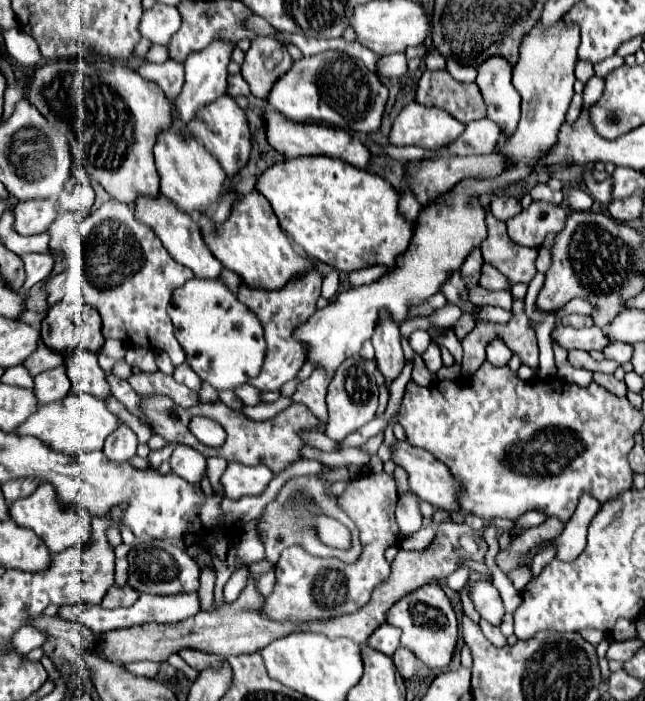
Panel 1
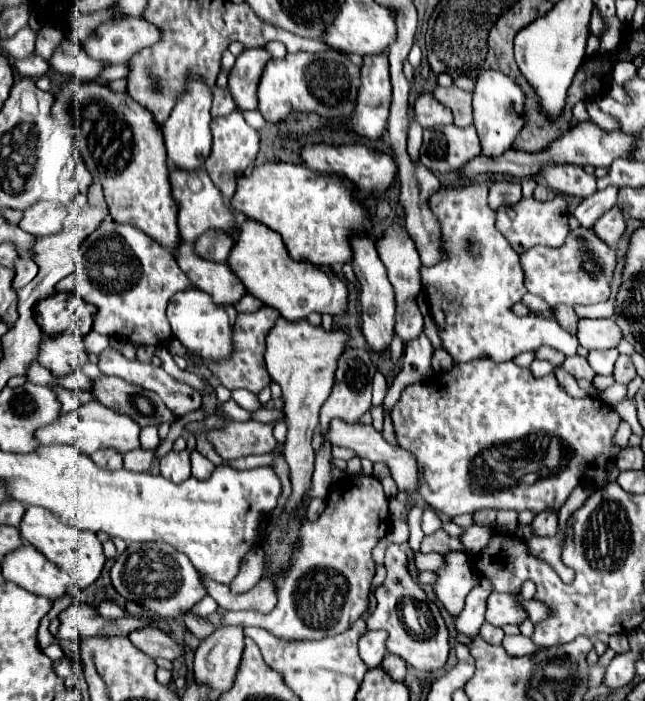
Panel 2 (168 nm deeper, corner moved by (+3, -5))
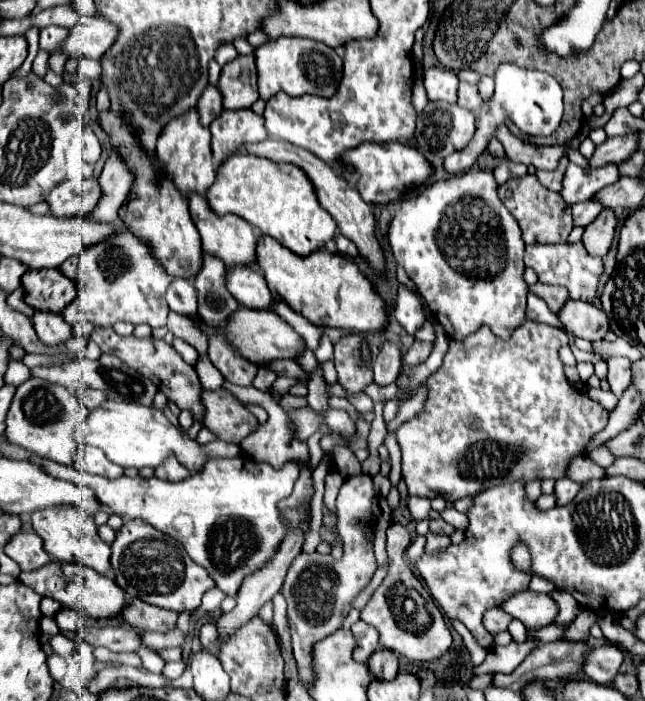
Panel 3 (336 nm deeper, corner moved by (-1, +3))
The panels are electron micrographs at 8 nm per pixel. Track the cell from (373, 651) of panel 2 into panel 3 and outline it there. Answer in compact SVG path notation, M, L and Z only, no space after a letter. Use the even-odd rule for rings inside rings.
M356 621L350 627L352 635L356 637L356 649L354 649L354 659L358 661L366 661L376 649L378 649L378 635L374 627L368 627L364 621Z

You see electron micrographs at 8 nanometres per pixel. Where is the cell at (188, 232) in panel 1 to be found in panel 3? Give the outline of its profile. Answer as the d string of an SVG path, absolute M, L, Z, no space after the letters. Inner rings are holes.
M236 267L236 271L226 273L226 283L228 283L228 291L232 291L234 299L248 309L270 309L272 303L278 301L278 299L264 299L264 275L258 269Z

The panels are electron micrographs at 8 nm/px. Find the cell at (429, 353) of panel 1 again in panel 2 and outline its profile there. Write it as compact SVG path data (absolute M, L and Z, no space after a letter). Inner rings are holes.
M420 335L420 339L414 339L412 343L404 345L404 357L402 357L402 371L396 375L392 387L388 389L388 395L384 399L384 411L392 409L394 403L400 397L400 389L412 383L418 383L432 373L432 355L434 347L426 335Z

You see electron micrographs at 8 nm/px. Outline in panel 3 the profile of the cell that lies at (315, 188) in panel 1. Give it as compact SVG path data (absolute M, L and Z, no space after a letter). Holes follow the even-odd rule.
M232 153L218 165L216 179L206 191L206 201L218 217L234 213L298 255L320 249L336 233L336 223L318 205L308 177L292 163L272 163L248 153Z

